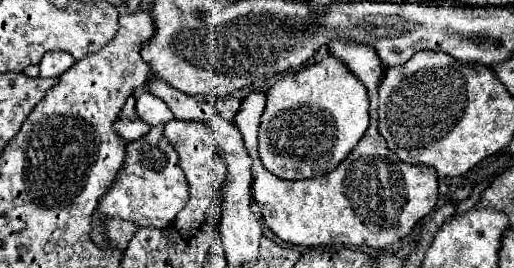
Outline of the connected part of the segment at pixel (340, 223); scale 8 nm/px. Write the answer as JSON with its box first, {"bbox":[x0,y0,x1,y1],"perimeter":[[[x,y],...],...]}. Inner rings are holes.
{"bbox":[234,40,438,248],"perimeter":[[[332,40],[328,44],[330,54],[336,56],[338,60],[342,60],[346,64],[346,68],[350,68],[350,72],[354,72],[354,76],[358,76],[358,80],[362,80],[362,84],[368,90],[368,100],[370,100],[370,126],[364,134],[364,138],[358,142],[358,146],[350,152],[350,156],[330,174],[326,176],[318,176],[312,180],[298,180],[298,182],[290,182],[290,180],[282,180],[274,174],[270,174],[258,156],[258,126],[260,126],[260,116],[264,112],[264,92],[252,92],[242,100],[242,106],[238,110],[238,114],[234,116],[234,124],[238,126],[238,130],[242,132],[242,140],[246,146],[246,152],[250,154],[250,158],[254,160],[252,164],[252,192],[254,192],[254,200],[260,206],[262,218],[266,222],[266,226],[284,242],[288,244],[298,244],[298,246],[330,246],[330,244],[344,244],[344,246],[370,246],[370,248],[386,248],[398,240],[402,240],[404,236],[408,236],[412,232],[412,228],[416,226],[418,220],[422,220],[426,214],[432,212],[432,208],[436,206],[438,200],[438,176],[434,172],[434,168],[430,166],[410,166],[404,164],[400,160],[396,160],[394,152],[388,150],[386,142],[382,142],[378,130],[376,130],[376,122],[378,122],[378,84],[382,80],[382,72],[384,66],[378,60],[378,54],[372,48],[364,48],[358,44],[350,44],[350,42],[340,42],[340,40]]]}

